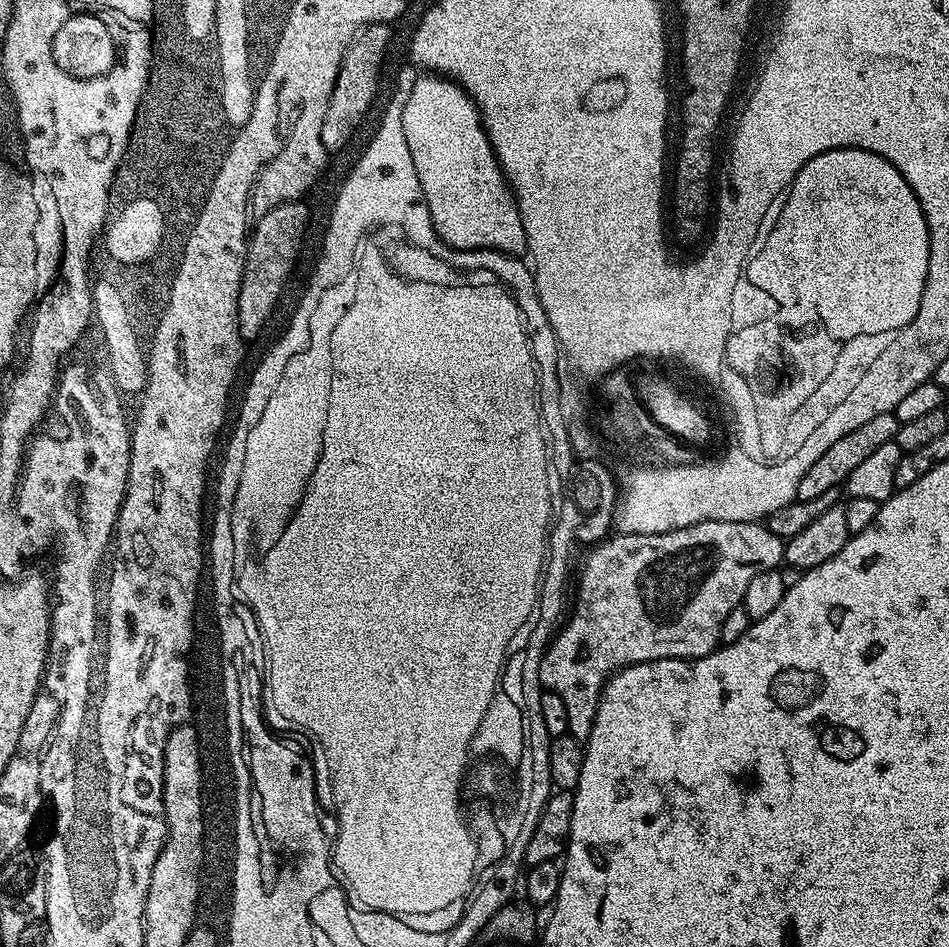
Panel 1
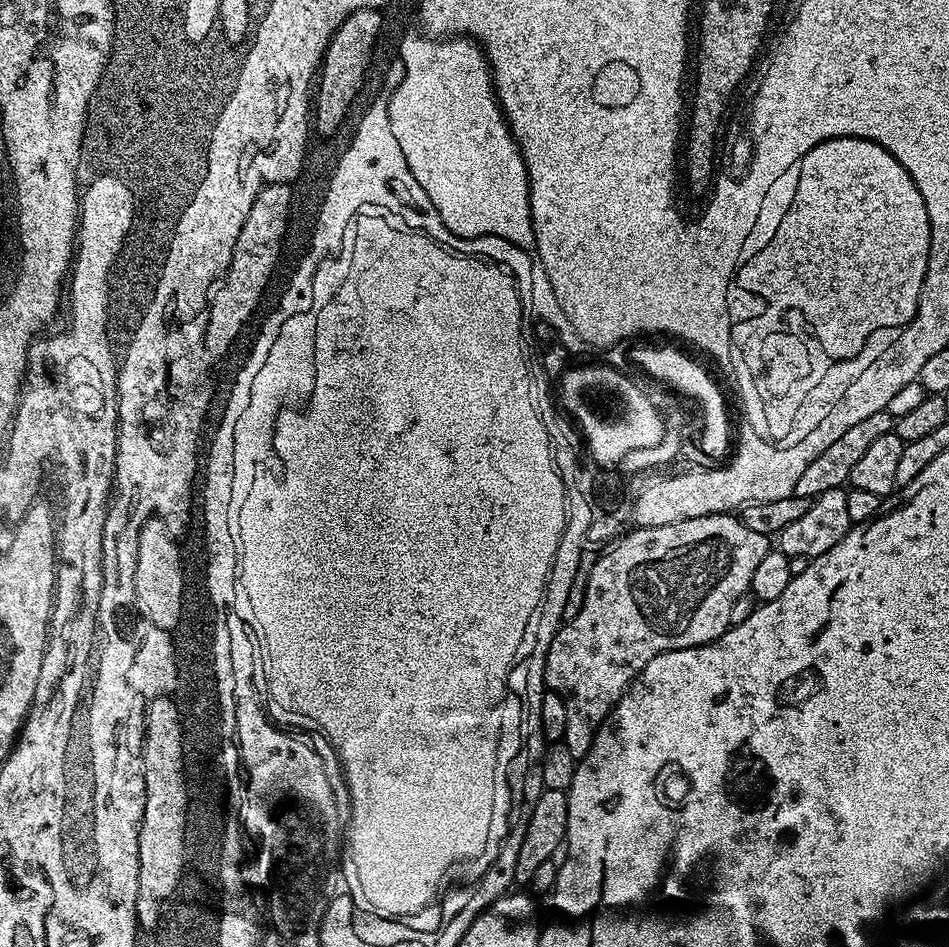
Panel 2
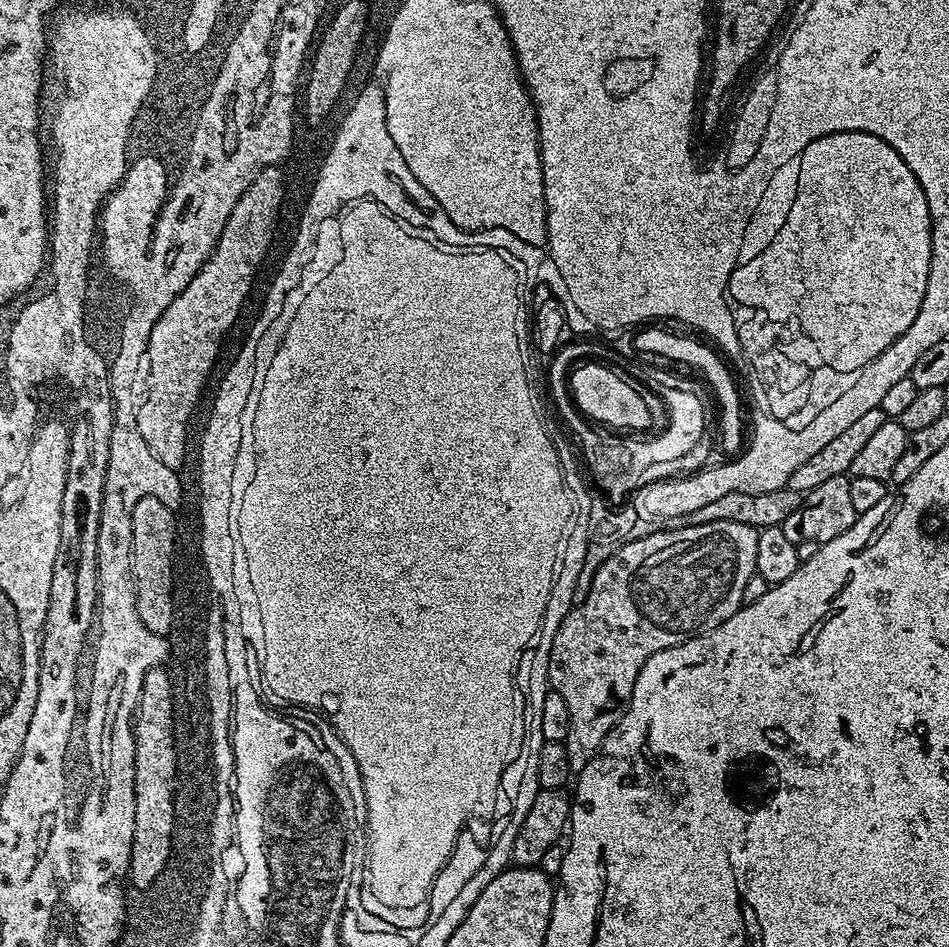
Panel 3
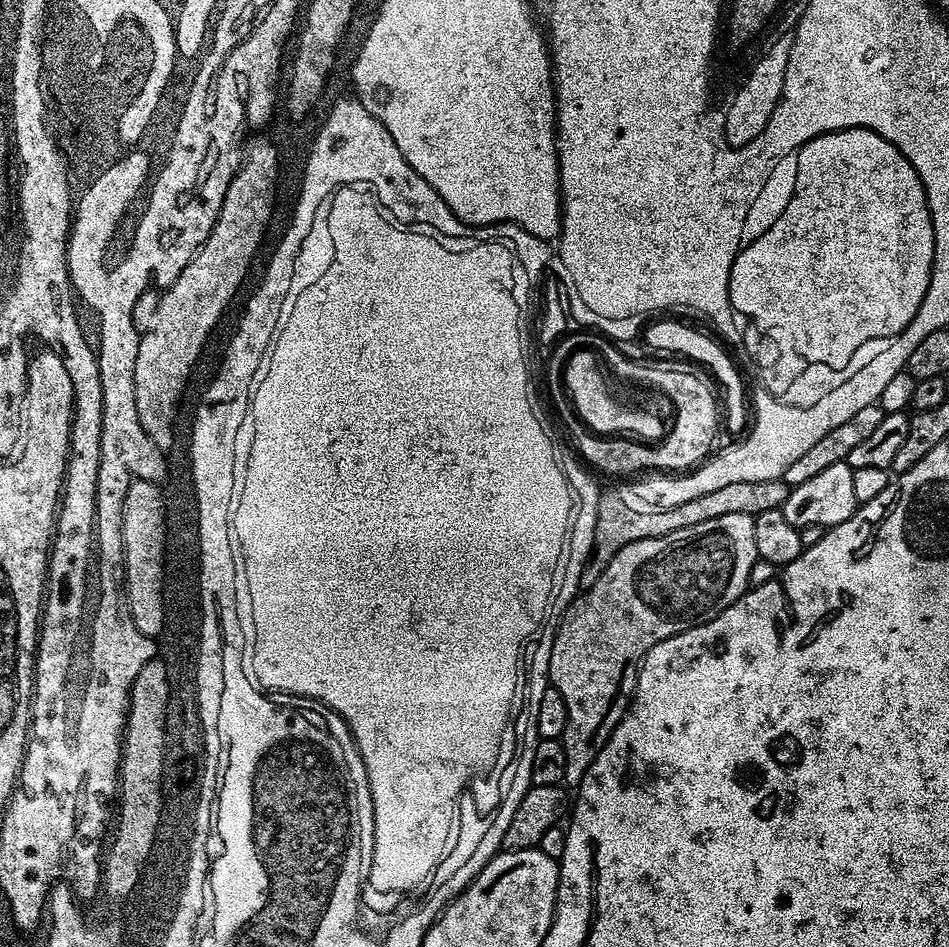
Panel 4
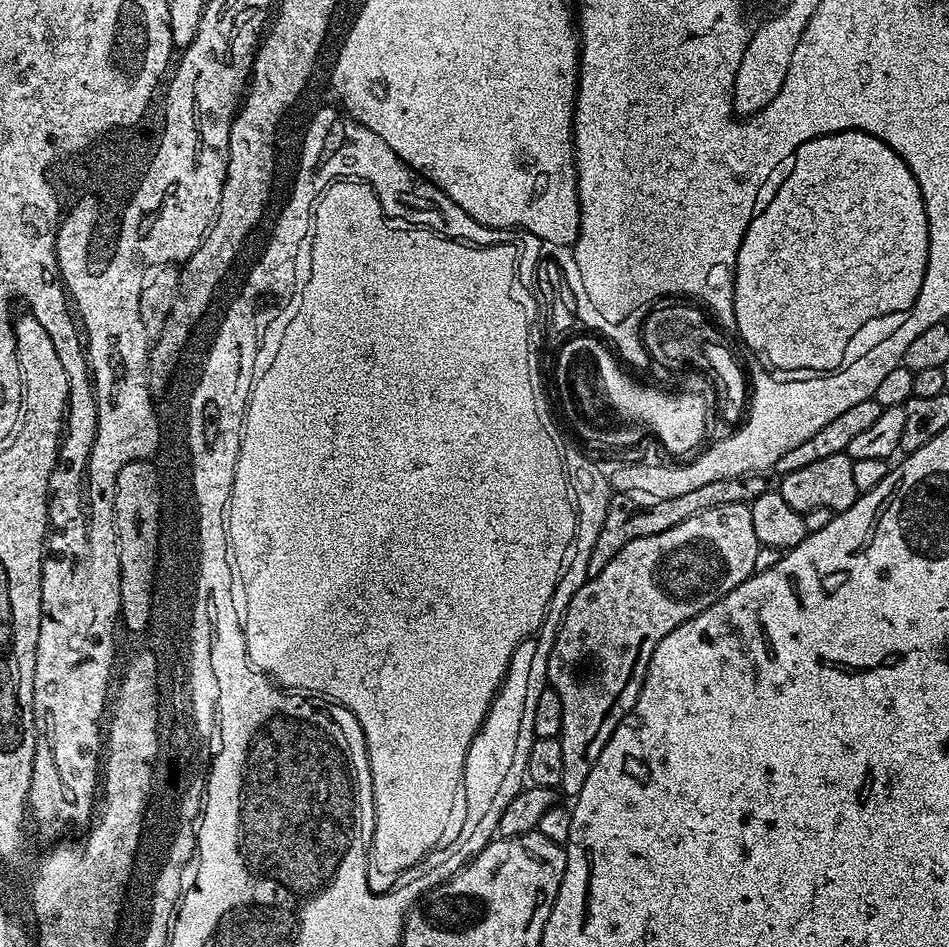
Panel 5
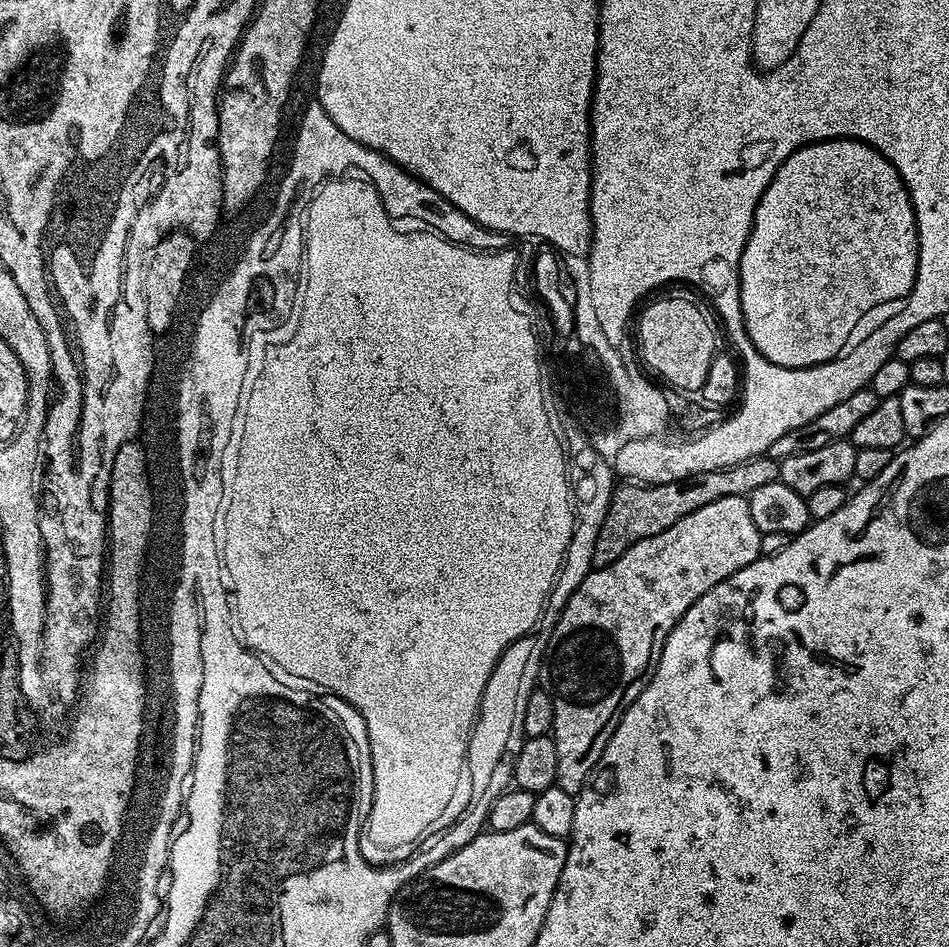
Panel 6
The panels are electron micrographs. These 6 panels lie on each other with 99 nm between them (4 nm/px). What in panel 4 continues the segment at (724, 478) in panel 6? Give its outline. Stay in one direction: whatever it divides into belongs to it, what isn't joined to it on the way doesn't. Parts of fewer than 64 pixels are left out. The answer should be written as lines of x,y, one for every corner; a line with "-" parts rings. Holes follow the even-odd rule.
782,478
766,482
730,482
730,486
722,486
711,494
702,494
702,498
694,498
691,502
682,502
682,506
670,506
670,510
650,512
622,503
619,495
601,495
596,503
596,525
592,539
592,552
584,564
581,574
581,589
594,586
594,582
606,570
610,558
622,550
630,542
638,542
642,538
658,538
666,534
674,534
674,530
686,530
686,526
698,526
698,522
710,522
710,518
722,518
722,514
750,514
757,516
766,510
783,509
790,486

